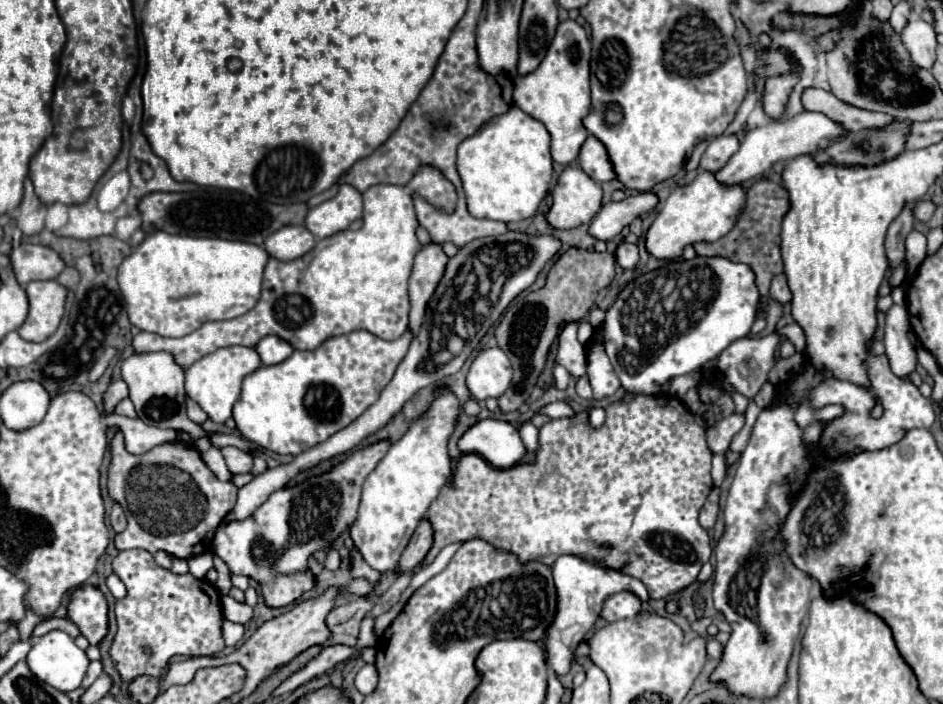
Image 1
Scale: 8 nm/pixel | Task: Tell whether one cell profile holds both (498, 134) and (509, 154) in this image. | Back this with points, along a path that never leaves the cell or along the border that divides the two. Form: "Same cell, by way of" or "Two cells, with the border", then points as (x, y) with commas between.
Same cell, by way of (504, 144)

